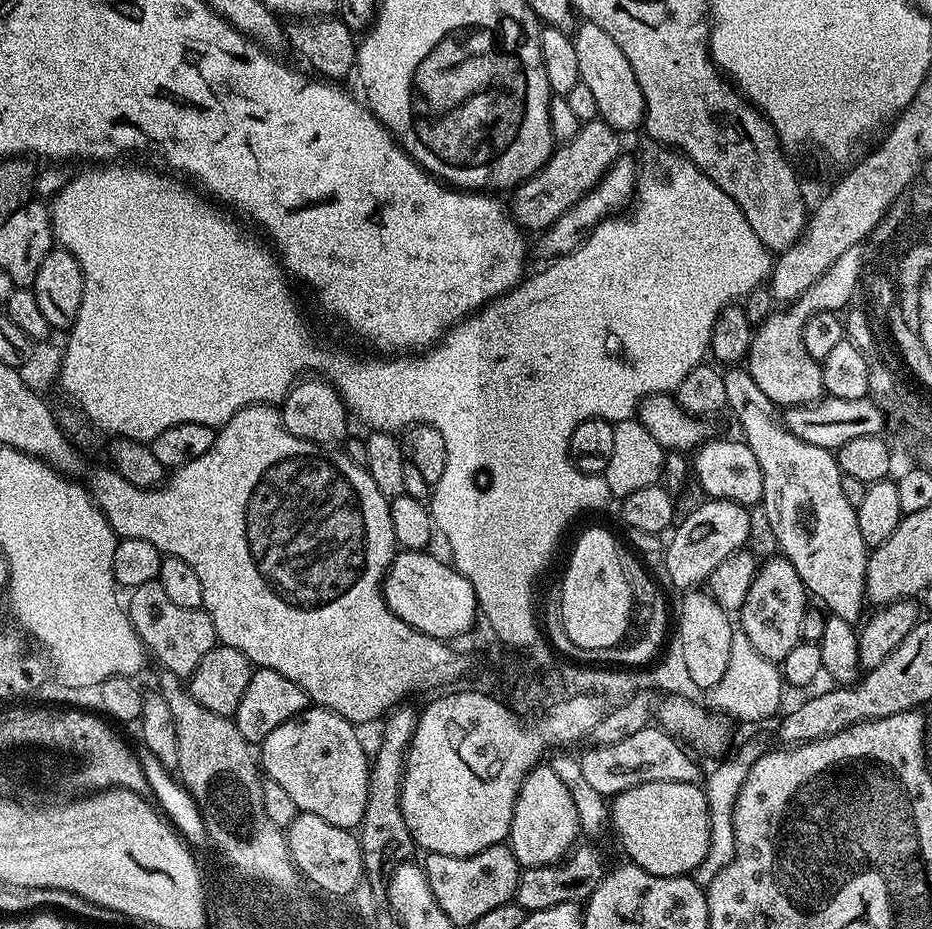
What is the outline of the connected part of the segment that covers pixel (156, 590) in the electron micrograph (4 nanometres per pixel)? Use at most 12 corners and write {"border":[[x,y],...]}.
{"border":[[159,579],[126,611],[163,671],[191,677],[218,644],[203,608],[170,602]]}

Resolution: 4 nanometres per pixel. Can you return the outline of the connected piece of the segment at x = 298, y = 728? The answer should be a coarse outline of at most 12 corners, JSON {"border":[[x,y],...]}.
{"border":[[309,706],[270,730],[262,772],[297,809],[359,829],[369,753]]}

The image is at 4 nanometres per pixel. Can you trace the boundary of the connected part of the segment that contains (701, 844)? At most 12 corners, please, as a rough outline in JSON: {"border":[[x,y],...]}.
{"border":[[646,782],[610,800],[629,861],[695,873],[708,853],[699,783]]}

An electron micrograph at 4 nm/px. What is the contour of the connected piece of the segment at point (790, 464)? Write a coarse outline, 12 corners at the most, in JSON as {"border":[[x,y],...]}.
{"border":[[747,367],[723,403],[764,479],[777,549],[831,615],[865,615],[870,549],[835,455]]}

